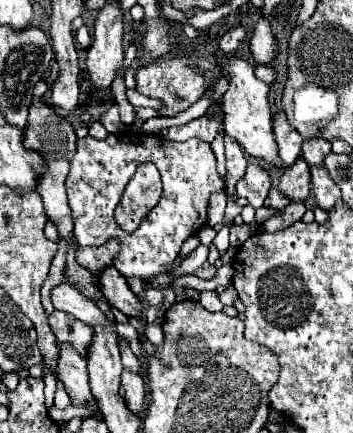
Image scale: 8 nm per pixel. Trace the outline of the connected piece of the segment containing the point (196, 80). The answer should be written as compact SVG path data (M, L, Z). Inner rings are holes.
M187 57L157 59L157 61L151 61L151 63L145 63L145 65L141 65L137 69L135 79L137 79L137 91L139 93L163 101L165 107L159 113L165 115L165 117L185 111L195 101L199 101L203 97L203 93L205 93L205 81L203 81L201 75L197 75L193 63Z

